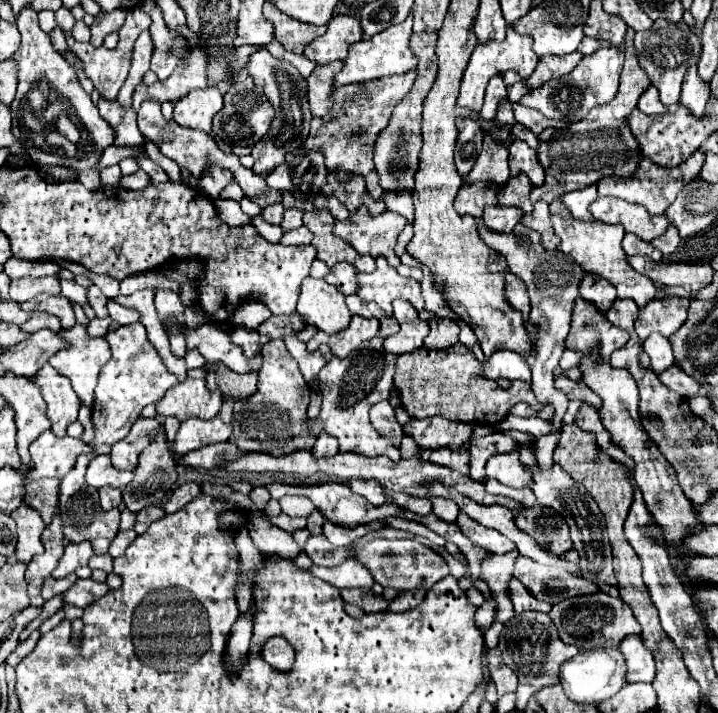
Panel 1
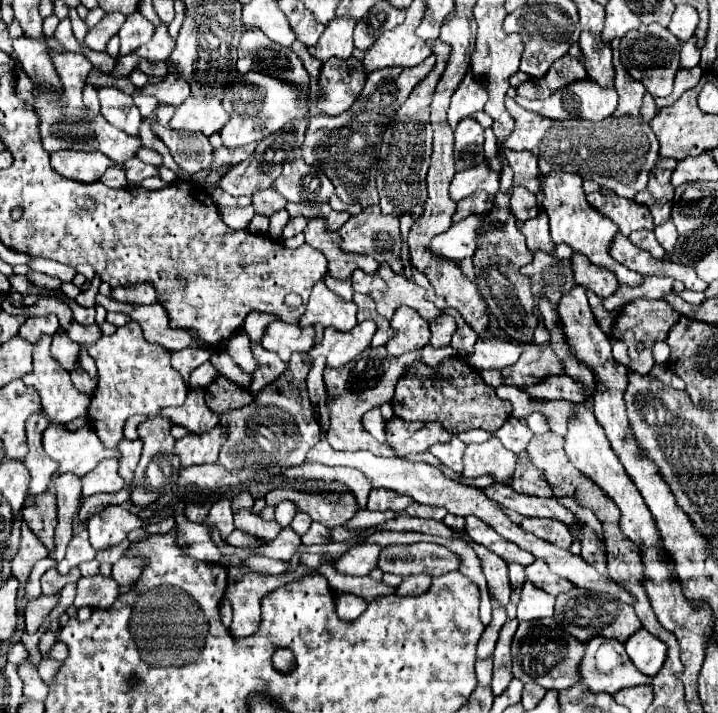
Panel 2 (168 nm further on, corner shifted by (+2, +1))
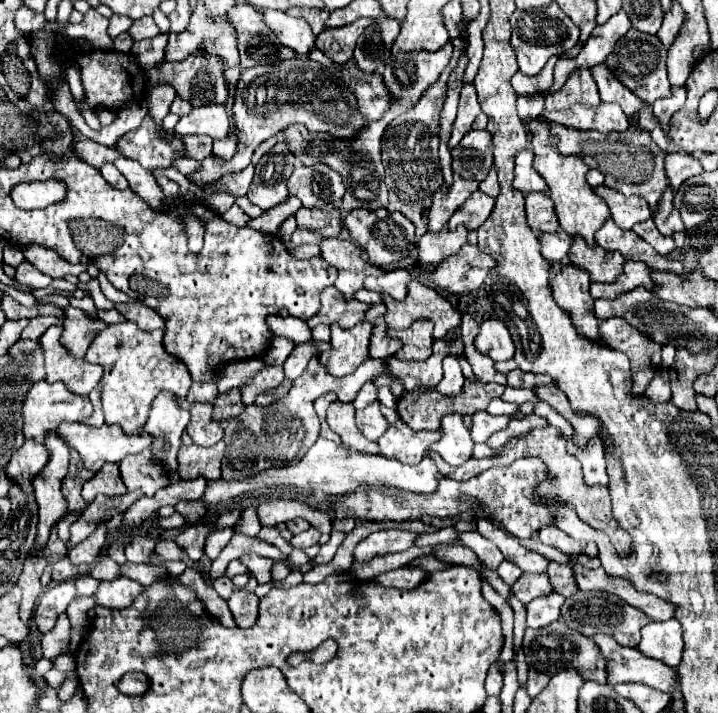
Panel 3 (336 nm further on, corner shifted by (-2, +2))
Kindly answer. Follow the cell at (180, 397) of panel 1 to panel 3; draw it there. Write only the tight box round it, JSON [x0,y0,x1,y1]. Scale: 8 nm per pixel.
[187,403,223,446]

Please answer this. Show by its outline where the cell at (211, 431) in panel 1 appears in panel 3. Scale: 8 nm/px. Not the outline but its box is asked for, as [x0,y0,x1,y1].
[179,441,225,480]

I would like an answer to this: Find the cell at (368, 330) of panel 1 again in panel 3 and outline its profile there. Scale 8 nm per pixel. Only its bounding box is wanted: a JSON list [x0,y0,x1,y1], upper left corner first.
[319,322,373,378]

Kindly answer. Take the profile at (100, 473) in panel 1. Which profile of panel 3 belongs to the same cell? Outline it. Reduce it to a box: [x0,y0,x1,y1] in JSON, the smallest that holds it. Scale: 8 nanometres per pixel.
[83,464,127,502]

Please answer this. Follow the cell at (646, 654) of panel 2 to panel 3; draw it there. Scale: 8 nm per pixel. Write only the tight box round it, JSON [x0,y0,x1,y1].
[637,618,683,670]

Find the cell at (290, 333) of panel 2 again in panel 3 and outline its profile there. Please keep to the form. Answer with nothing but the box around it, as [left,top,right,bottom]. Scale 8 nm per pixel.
[283,338,323,380]

